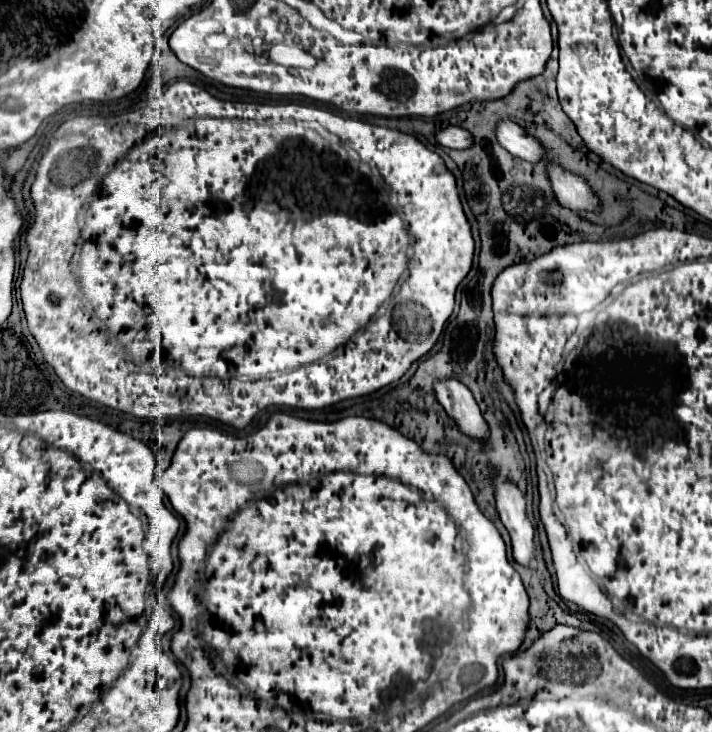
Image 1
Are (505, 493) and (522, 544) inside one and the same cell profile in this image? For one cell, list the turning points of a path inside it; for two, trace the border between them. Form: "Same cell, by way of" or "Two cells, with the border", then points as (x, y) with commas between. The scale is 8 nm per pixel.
Same cell, by way of (521, 540)

